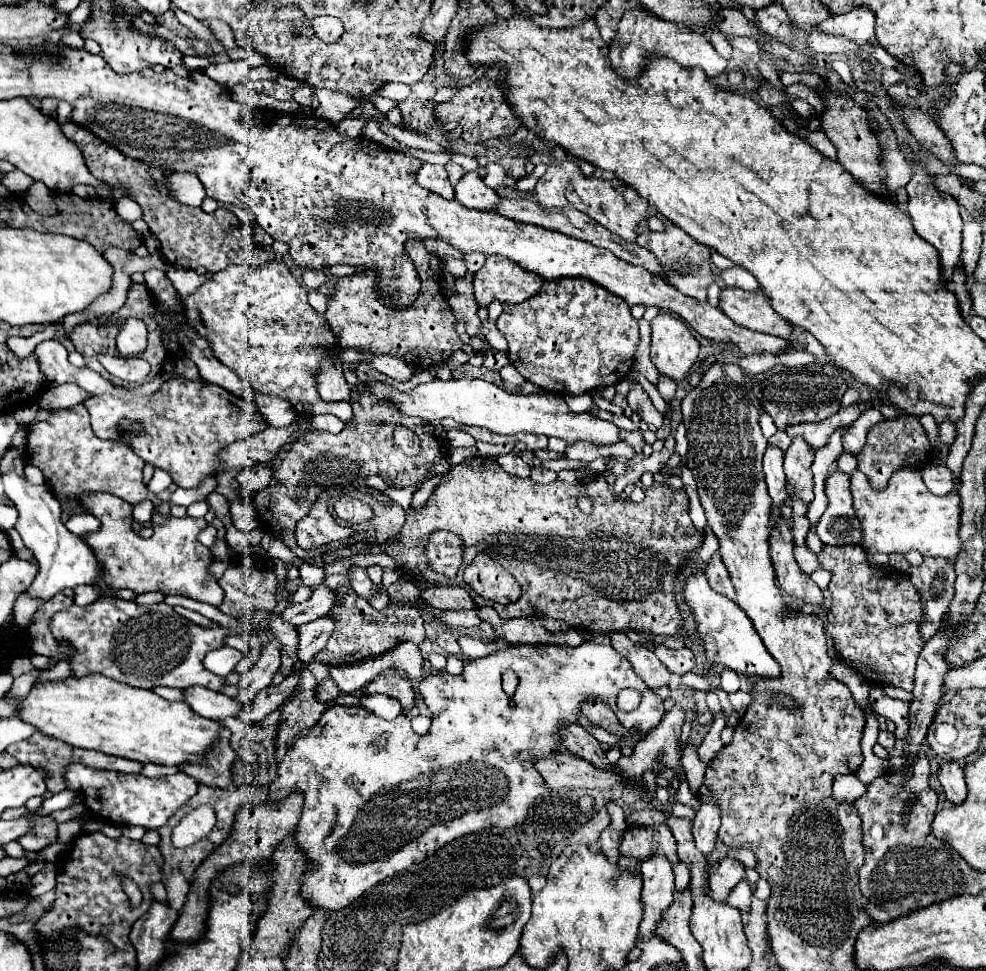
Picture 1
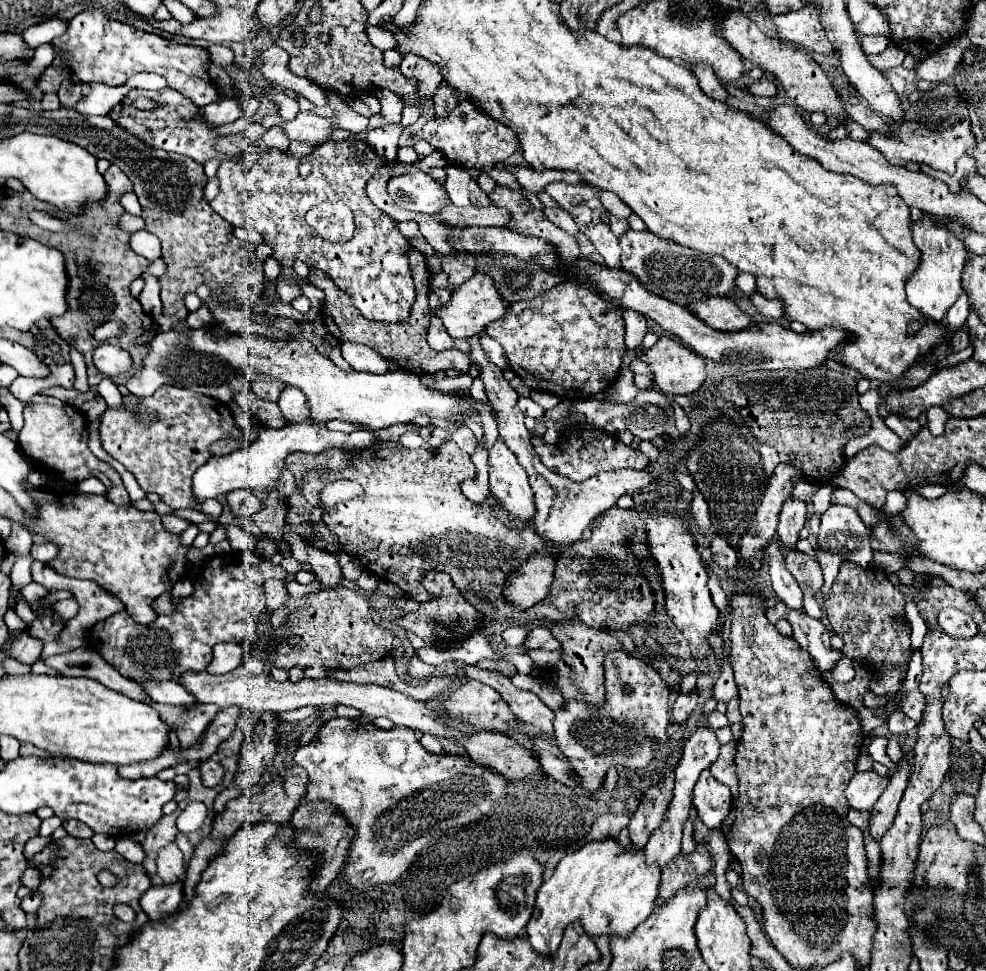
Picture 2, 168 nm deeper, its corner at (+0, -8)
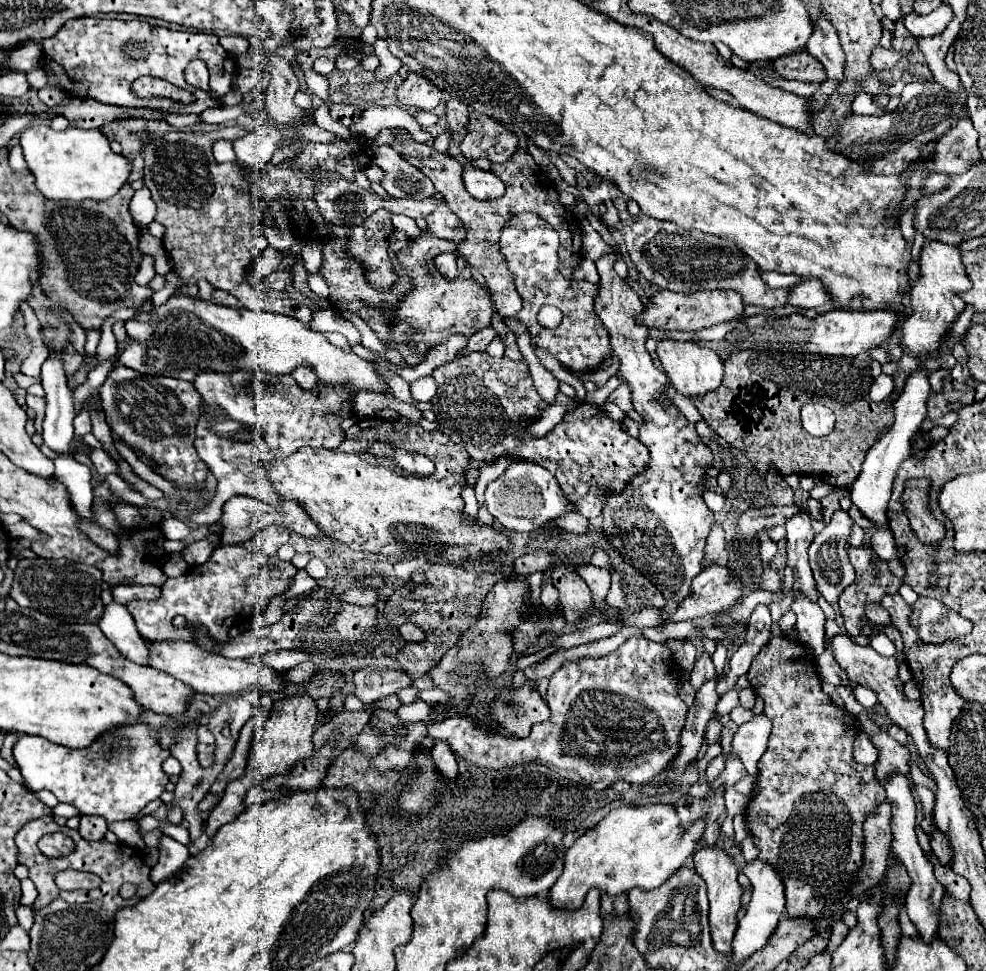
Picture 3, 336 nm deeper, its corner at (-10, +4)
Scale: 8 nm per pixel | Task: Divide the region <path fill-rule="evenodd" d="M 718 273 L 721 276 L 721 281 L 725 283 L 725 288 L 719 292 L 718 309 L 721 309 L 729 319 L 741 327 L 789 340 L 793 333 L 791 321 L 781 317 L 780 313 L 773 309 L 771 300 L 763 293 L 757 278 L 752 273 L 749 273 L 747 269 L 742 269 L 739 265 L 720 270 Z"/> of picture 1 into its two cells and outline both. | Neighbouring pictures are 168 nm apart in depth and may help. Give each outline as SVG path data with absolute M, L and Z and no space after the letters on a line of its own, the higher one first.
M739 265L718 271L721 281L725 287L740 287L744 291L757 291L760 289L757 278L747 269L742 269Z
M725 287L719 292L717 308L721 309L733 322L752 331L781 337L785 340L789 340L791 333L793 333L791 321L781 317L780 313L773 309L771 300L763 293L761 288L753 292L744 291L740 287Z

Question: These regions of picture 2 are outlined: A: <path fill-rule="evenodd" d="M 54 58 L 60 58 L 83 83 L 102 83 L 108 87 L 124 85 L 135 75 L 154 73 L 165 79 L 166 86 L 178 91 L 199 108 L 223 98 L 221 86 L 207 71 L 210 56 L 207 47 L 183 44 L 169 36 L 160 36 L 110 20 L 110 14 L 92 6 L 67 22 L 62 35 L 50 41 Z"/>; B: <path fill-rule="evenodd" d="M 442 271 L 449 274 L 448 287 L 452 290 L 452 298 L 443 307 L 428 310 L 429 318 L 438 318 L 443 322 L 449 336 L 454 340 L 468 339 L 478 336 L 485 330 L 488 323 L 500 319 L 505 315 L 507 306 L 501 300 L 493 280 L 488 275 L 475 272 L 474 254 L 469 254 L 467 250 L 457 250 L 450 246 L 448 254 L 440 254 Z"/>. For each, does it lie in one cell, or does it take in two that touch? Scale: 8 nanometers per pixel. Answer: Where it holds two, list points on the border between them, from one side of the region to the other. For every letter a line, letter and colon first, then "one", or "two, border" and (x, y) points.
A: one
B: two, border (476, 272), (460, 284), (454, 292)

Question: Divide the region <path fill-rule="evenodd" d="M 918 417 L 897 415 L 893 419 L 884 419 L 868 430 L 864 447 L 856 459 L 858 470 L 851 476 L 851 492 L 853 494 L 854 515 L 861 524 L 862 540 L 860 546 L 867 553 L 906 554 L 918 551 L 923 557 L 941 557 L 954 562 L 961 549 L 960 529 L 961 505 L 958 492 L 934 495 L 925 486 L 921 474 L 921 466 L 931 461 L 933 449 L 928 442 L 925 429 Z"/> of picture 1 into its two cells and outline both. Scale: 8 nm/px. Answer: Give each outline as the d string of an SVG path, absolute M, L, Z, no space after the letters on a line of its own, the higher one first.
M897 415L893 419L884 419L868 430L864 447L856 459L858 470L865 473L876 490L887 488L892 475L903 467L920 468L931 461L933 449L928 442L925 429L919 423L918 417L912 415Z
M903 467L898 469L888 481L887 488L876 490L862 471L855 470L851 476L854 515L861 524L862 540L860 546L867 553L906 554L918 551L923 557L941 557L954 562L961 549L960 529L961 505L958 492L934 495L923 482L921 468Z

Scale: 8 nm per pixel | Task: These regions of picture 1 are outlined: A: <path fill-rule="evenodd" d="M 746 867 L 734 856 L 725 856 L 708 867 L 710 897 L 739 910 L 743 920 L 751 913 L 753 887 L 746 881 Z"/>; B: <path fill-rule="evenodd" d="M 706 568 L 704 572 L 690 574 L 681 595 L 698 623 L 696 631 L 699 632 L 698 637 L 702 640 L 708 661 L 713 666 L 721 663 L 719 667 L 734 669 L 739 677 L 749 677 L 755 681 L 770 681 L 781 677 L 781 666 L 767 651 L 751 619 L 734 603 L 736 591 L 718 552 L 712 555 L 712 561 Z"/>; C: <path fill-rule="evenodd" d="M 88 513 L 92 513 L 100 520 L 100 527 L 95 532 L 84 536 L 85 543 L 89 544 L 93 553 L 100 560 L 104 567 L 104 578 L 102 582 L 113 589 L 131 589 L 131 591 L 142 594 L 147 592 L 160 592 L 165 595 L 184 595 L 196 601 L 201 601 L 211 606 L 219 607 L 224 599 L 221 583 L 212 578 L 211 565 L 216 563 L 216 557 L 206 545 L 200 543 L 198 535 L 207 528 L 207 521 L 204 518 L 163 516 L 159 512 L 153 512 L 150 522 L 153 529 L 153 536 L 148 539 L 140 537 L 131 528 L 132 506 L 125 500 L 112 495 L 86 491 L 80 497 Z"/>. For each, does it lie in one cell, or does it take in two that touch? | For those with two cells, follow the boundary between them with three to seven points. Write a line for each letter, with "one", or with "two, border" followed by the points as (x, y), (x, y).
A: two, border (745, 880), (741, 880), (725, 896), (724, 902)
B: two, border (704, 572), (708, 584), (718, 593), (733, 601)
C: one

